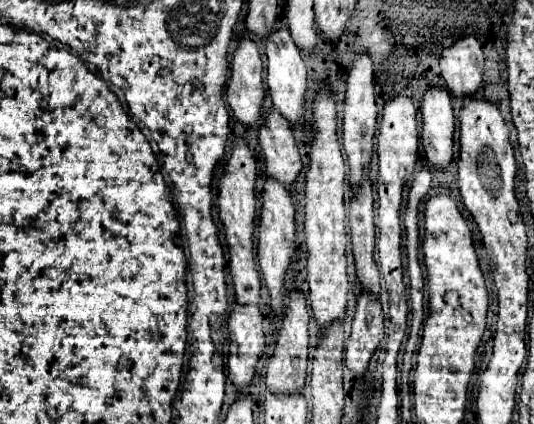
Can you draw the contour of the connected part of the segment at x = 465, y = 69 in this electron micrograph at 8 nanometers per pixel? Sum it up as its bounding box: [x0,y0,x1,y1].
[441,33,483,97]

